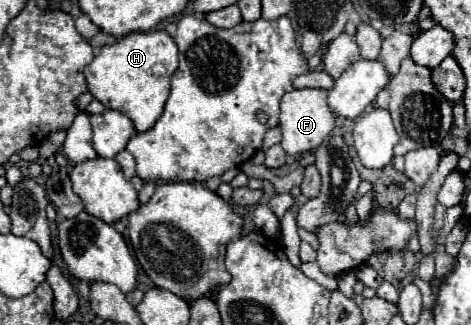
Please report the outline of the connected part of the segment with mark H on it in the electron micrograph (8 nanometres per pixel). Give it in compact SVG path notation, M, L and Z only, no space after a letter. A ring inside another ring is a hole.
M165 30L131 32L115 44L105 44L83 74L89 92L105 106L127 114L137 132L149 130L163 112L169 98L169 82L177 70L177 44Z

